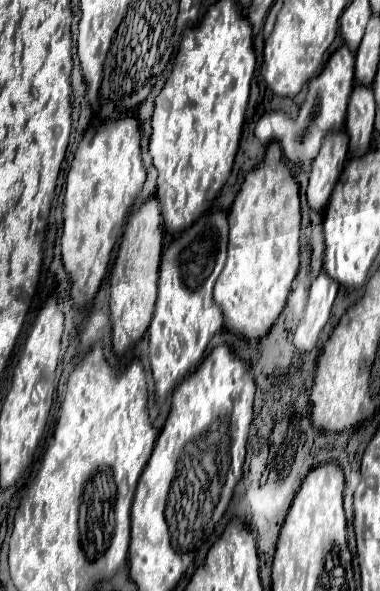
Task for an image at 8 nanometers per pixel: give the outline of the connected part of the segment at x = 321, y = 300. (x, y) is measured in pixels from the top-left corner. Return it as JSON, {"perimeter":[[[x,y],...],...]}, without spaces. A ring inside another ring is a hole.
{"perimeter":[[[320,271],[320,275],[312,281],[304,317],[294,333],[294,347],[300,353],[308,353],[316,347],[318,335],[330,317],[336,291],[338,291],[338,283],[330,279],[324,271]]]}

